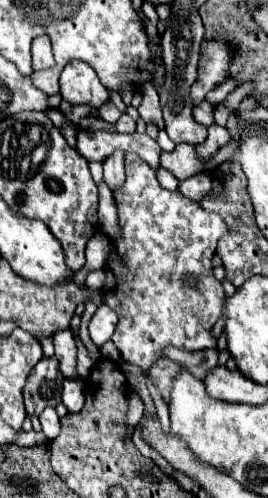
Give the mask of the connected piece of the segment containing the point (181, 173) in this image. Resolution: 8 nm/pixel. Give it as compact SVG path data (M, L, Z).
M181 143L172 152L160 152L160 166L170 170L179 181L202 172L202 162L196 158L191 144Z

